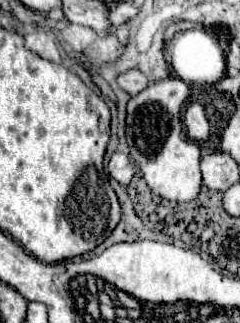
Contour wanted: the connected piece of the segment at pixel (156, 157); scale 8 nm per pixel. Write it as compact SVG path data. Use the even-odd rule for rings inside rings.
M168 77L150 83L144 91L134 95L126 107L126 143L132 161L140 167L148 187L168 201L188 203L198 197L200 177L200 147L186 143L182 137L180 109L190 97L190 87L180 77Z

